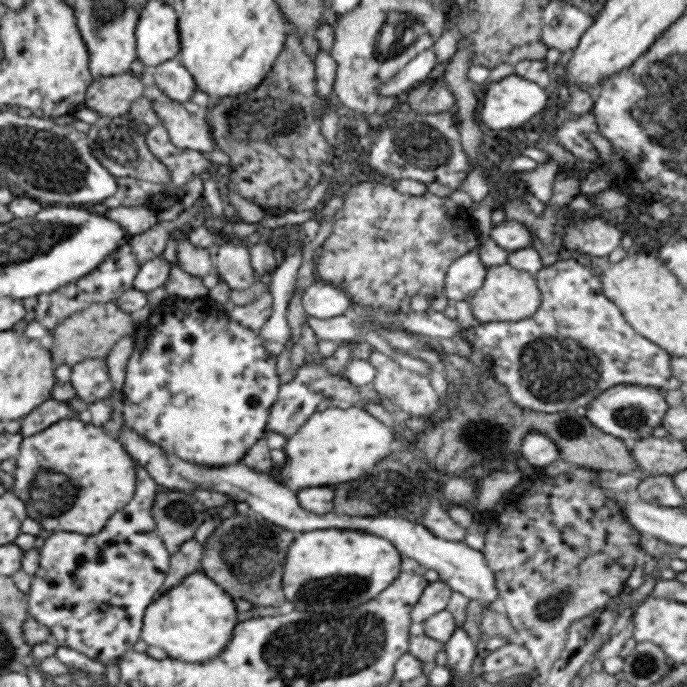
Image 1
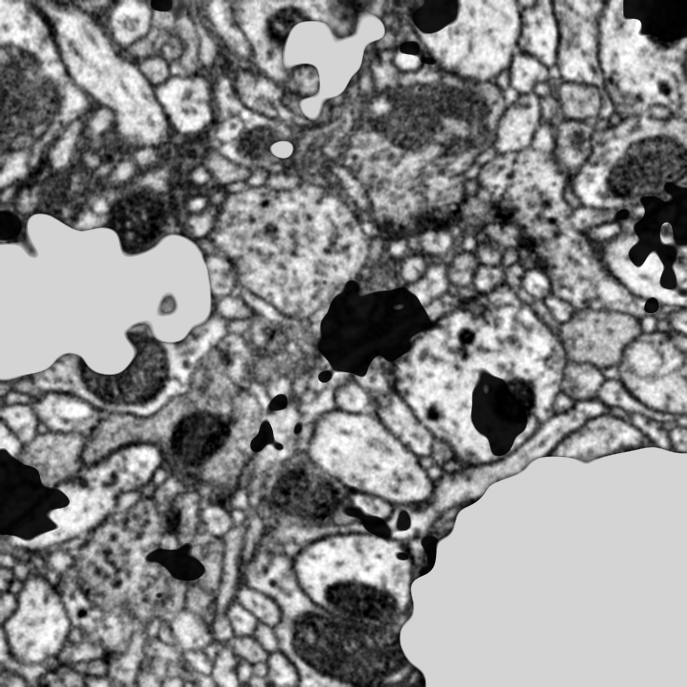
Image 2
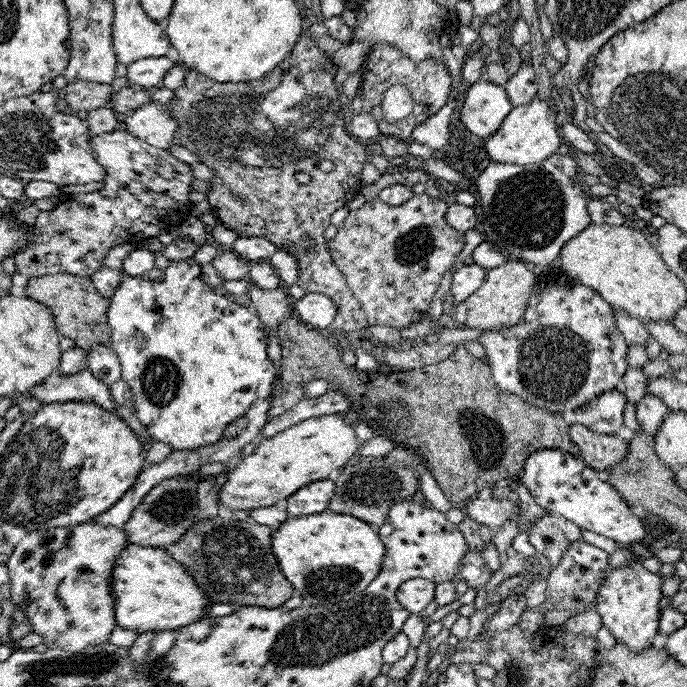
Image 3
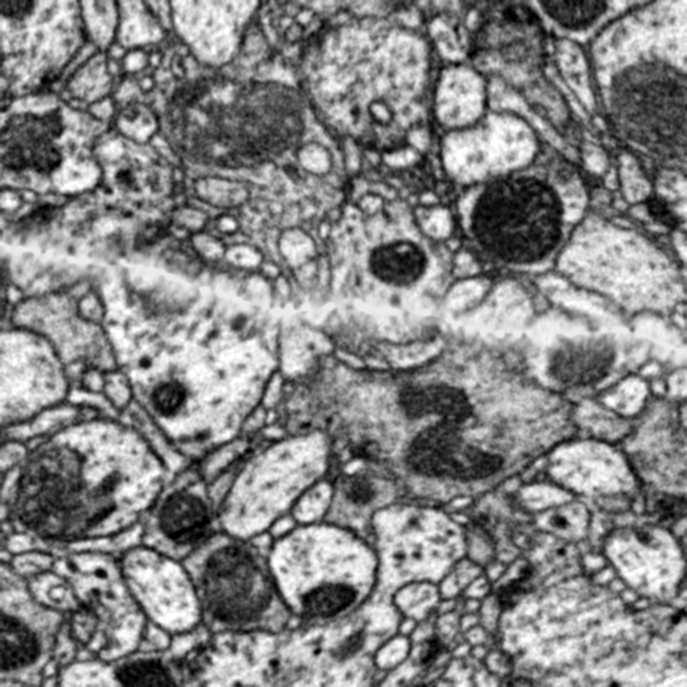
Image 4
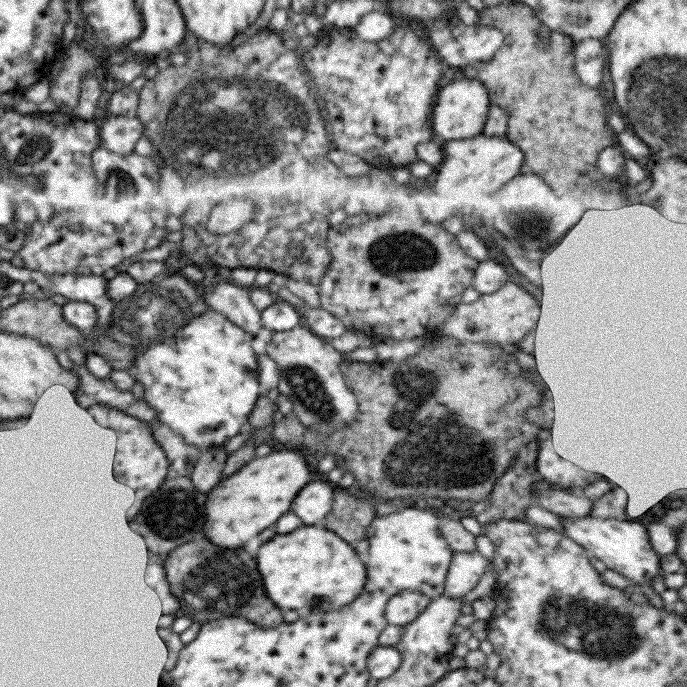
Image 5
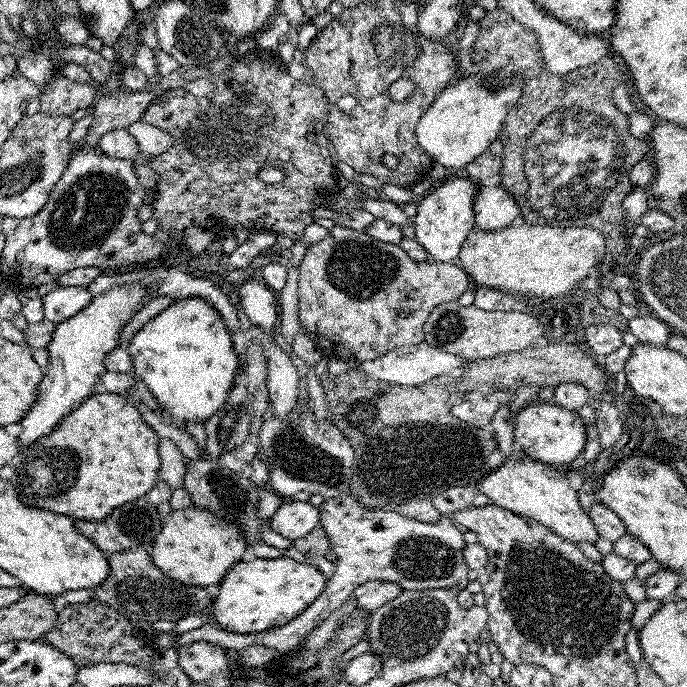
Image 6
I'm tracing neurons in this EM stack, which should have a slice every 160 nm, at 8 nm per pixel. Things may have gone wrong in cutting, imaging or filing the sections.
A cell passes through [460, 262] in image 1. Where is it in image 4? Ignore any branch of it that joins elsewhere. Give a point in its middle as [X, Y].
[464, 294]

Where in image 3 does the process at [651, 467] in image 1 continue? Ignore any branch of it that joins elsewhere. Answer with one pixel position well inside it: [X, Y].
[599, 452]

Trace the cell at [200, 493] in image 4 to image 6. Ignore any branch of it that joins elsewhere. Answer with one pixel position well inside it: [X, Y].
[135, 525]

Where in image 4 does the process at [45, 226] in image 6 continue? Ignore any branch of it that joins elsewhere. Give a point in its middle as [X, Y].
[131, 205]

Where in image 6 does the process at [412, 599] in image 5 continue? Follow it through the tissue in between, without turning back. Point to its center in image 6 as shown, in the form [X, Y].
[373, 594]

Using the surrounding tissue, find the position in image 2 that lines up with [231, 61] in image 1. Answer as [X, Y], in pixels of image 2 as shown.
[466, 59]

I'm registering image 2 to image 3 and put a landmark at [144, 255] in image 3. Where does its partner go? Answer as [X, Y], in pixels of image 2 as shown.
[537, 280]

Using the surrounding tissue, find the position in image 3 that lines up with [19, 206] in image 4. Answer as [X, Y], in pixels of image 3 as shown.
[24, 195]

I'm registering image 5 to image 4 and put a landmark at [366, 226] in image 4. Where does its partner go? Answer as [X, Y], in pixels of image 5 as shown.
[380, 220]

